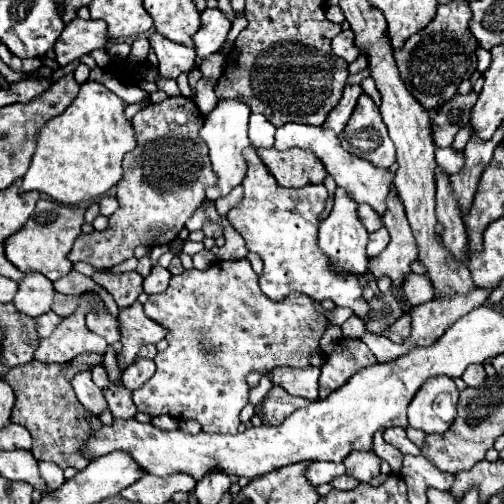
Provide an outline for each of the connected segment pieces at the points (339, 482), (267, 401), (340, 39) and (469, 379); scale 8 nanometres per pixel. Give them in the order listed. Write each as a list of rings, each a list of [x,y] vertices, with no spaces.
[[[348,474],[338,476],[336,480],[332,480],[332,486],[334,486],[334,488],[338,488],[338,490],[352,490],[352,488],[356,488],[358,484],[360,484],[360,482],[358,482],[356,478],[348,476]]]
[[[274,386],[268,396],[264,398],[264,404],[262,404],[262,422],[264,424],[270,424],[270,426],[276,426],[276,424],[282,424],[286,416],[290,416],[294,410],[298,408],[304,408],[308,406],[310,400],[304,400],[304,398],[296,398],[296,396],[290,396],[288,392],[284,392],[282,388]]]
[[[342,30],[334,40],[332,40],[332,50],[336,56],[344,58],[348,64],[354,62],[360,54],[360,50],[356,48],[354,40],[352,40],[352,30]]]
[[[482,364],[468,366],[468,372],[462,374],[462,380],[464,380],[468,386],[480,386],[484,378],[486,378],[486,372],[484,372],[484,366],[482,366]]]

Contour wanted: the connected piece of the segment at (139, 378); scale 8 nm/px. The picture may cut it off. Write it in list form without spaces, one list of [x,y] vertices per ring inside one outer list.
[[[140,358],[136,360],[134,364],[130,364],[124,372],[122,372],[122,384],[128,388],[128,390],[136,390],[140,388],[152,374],[154,374],[156,366],[152,360],[146,360],[146,358]]]

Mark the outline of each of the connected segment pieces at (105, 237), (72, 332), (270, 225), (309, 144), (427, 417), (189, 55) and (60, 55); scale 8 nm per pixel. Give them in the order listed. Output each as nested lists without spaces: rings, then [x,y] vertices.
[[[172,96],[160,104],[150,102],[132,118],[136,148],[124,156],[124,174],[116,184],[120,208],[108,218],[104,232],[80,234],[76,238],[68,252],[72,264],[86,262],[96,270],[106,270],[132,258],[138,246],[160,246],[178,238],[186,220],[206,200],[206,188],[216,184],[208,146],[198,136],[202,124],[204,116],[198,112],[198,106],[184,96]]]
[[[92,294],[80,296],[78,310],[72,316],[64,318],[60,326],[52,332],[52,336],[40,342],[40,348],[36,350],[36,360],[48,362],[48,364],[52,362],[64,364],[82,352],[100,352],[100,354],[106,352],[106,346],[108,346],[106,340],[92,334],[86,328],[84,312],[88,312],[92,300],[94,300]]]
[[[252,146],[244,150],[244,158],[248,164],[242,180],[244,198],[228,212],[228,220],[244,238],[248,250],[260,254],[264,260],[264,272],[260,276],[262,292],[266,292],[272,300],[284,300],[292,292],[306,294],[318,302],[332,300],[336,306],[350,308],[354,316],[366,322],[370,308],[362,296],[358,276],[340,276],[332,272],[330,258],[318,248],[320,214],[324,212],[328,200],[326,186],[308,184],[300,190],[280,188]]]
[[[284,124],[280,128],[276,128],[276,142],[274,148],[276,150],[288,150],[288,148],[310,148],[318,160],[324,164],[326,172],[330,176],[334,176],[338,186],[344,186],[344,190],[348,190],[352,194],[352,198],[358,204],[370,204],[378,214],[384,214],[386,208],[386,196],[390,192],[392,186],[392,172],[386,168],[376,168],[372,164],[368,164],[366,160],[360,160],[356,156],[352,156],[350,152],[346,152],[340,146],[340,138],[332,132],[326,130],[322,126],[310,126],[310,124]]]
[[[448,376],[426,380],[408,406],[408,424],[426,434],[446,432],[456,418],[458,388]]]
[[[158,32],[148,34],[148,42],[158,56],[158,72],[164,78],[178,78],[180,72],[190,72],[194,68],[196,52],[192,48],[176,44]]]
[[[74,18],[62,30],[60,38],[54,44],[56,62],[60,66],[66,66],[84,54],[90,54],[96,48],[104,48],[106,44],[108,44],[108,34],[104,22]]]

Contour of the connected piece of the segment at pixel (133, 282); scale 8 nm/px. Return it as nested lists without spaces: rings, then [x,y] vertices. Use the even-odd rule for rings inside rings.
[[[96,272],[90,278],[98,286],[102,286],[106,292],[112,294],[118,308],[132,306],[136,302],[136,298],[142,294],[142,276],[138,272],[126,272],[126,274]]]

